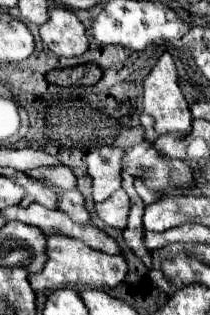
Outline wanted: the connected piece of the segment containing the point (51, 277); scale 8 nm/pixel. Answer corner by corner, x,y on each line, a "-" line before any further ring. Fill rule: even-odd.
55,233
45,235
45,241
47,241
45,267
41,273
29,275
29,283
35,291
55,291
61,287
75,289
77,285
93,287
93,289
111,289
125,279
127,265
125,265
125,259
119,255
107,255
107,253
89,249
87,245
83,245
77,239
71,239
65,235
55,235

